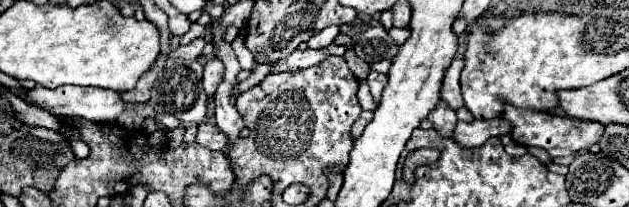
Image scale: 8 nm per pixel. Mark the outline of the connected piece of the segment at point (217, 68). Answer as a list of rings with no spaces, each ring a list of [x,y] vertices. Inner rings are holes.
[[[209,60],[203,70],[203,90],[207,96],[213,96],[217,90],[217,84],[223,80],[223,62],[221,60]]]

